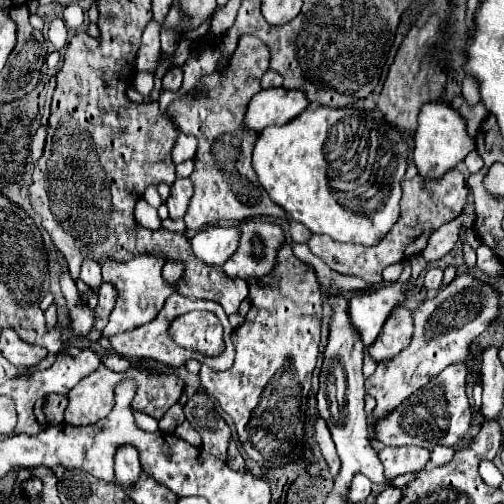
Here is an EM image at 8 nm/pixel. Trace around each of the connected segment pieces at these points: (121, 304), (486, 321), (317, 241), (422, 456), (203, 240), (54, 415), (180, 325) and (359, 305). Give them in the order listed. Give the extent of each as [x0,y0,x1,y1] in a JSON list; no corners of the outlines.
[[102,252,178,338],[366,272,500,422],[308,170,468,284],[378,446,430,480],[192,226,240,266],[44,394,68,424],[170,312,222,356],[350,282,408,348]]

